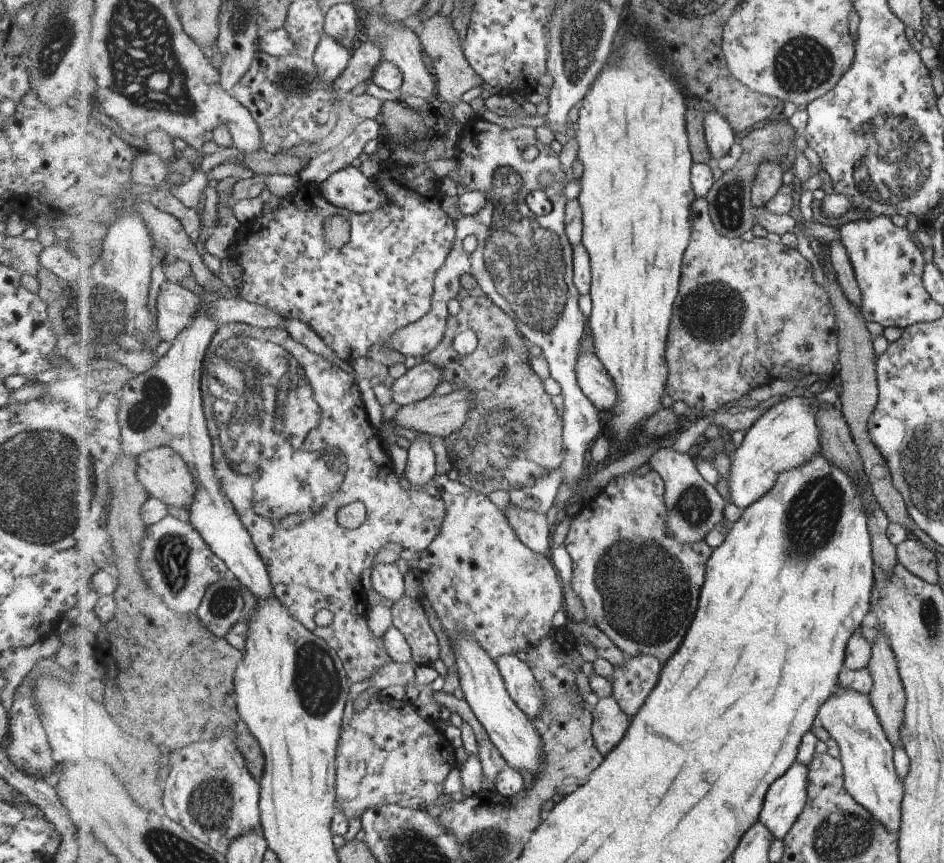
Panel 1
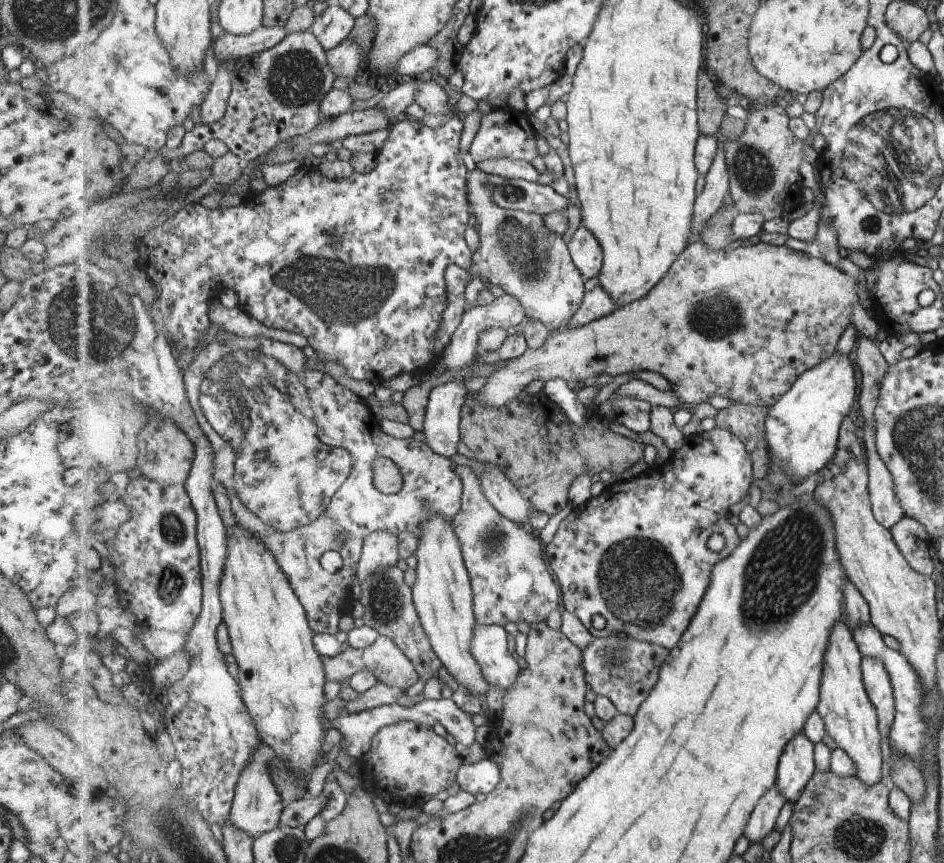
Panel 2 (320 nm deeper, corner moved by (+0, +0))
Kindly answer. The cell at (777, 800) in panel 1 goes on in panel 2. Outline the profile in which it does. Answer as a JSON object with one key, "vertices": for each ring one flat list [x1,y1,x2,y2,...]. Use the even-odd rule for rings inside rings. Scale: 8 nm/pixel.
{"vertices":[[801,731,787,743,778,766,778,786,795,803,815,773,815,743]]}

